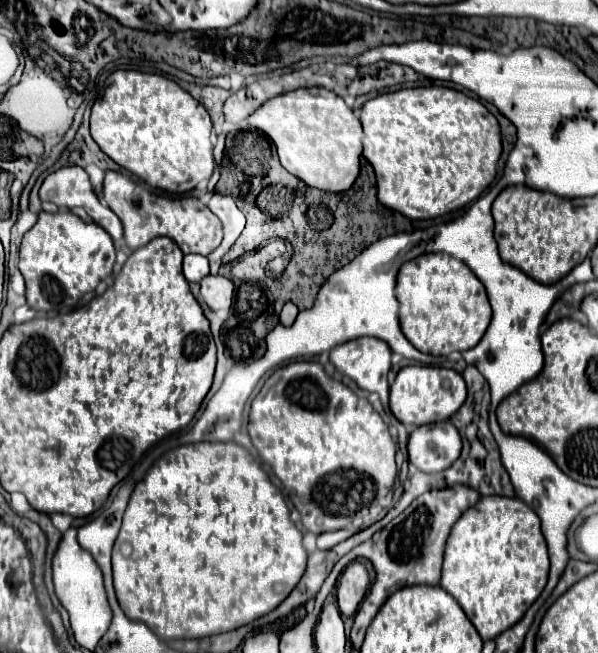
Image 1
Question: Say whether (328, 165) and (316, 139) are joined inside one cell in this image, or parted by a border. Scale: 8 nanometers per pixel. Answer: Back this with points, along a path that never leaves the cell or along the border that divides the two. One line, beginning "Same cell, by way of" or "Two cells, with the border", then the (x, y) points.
Same cell, by way of (323, 152)

